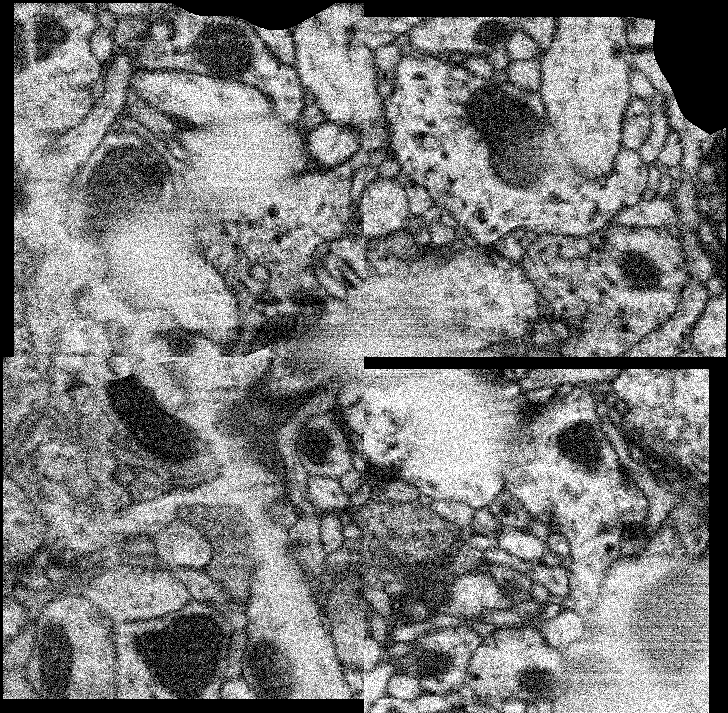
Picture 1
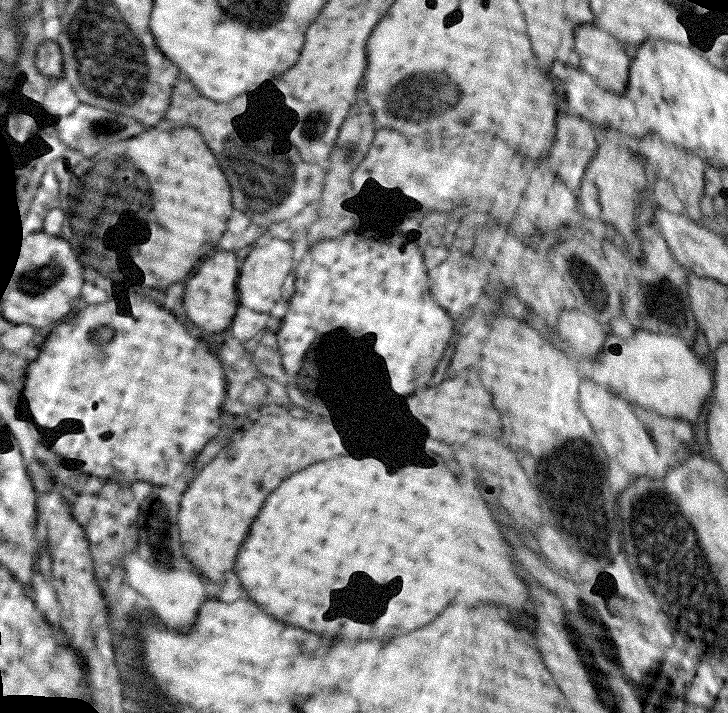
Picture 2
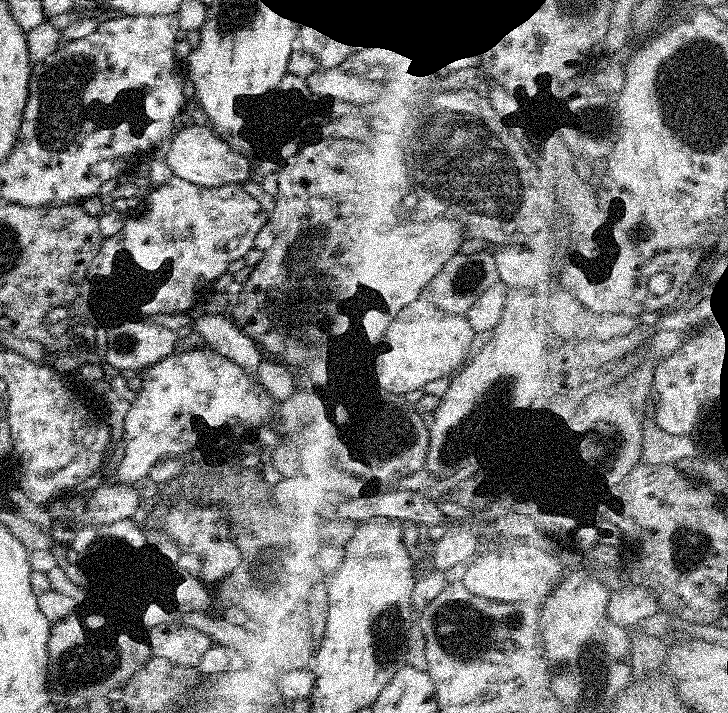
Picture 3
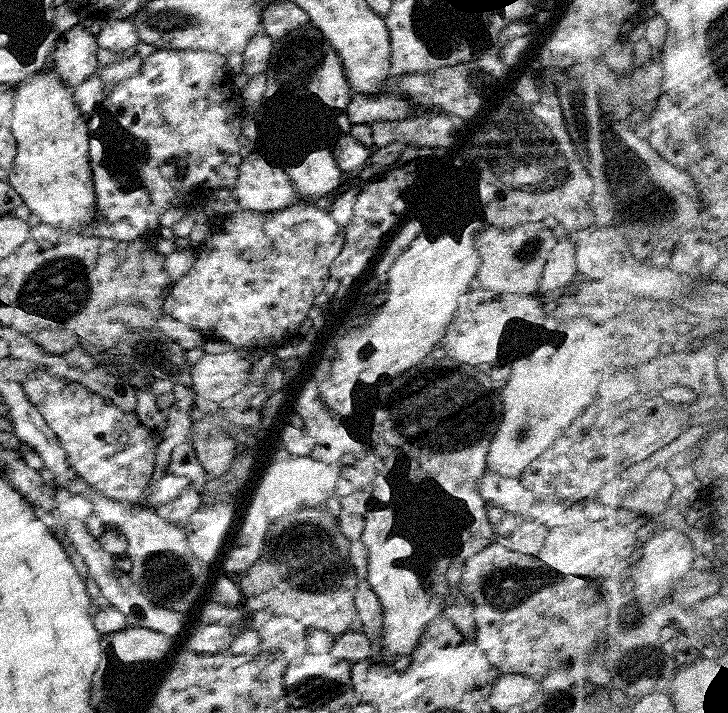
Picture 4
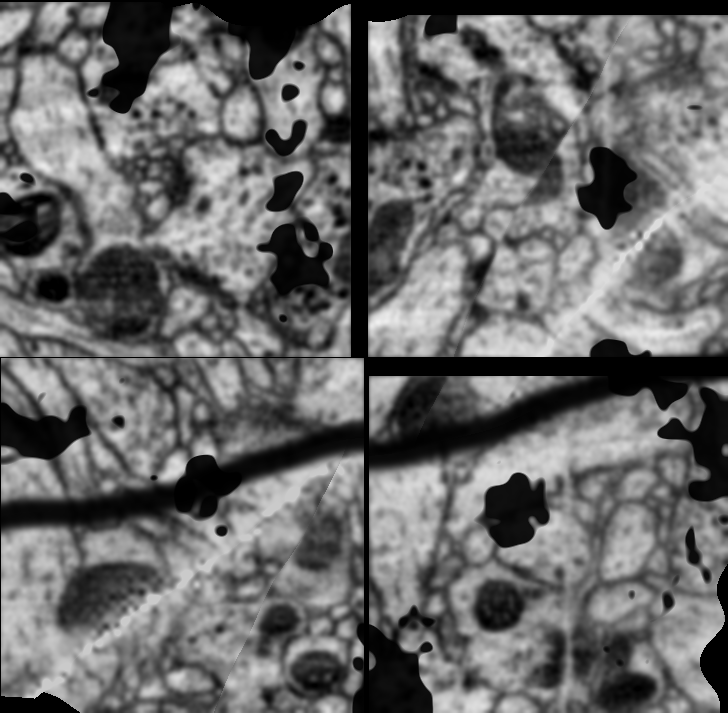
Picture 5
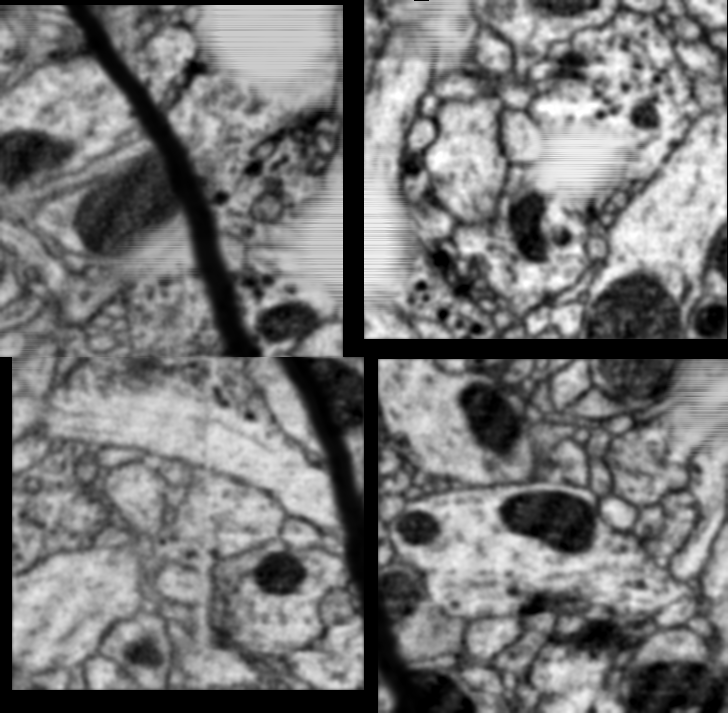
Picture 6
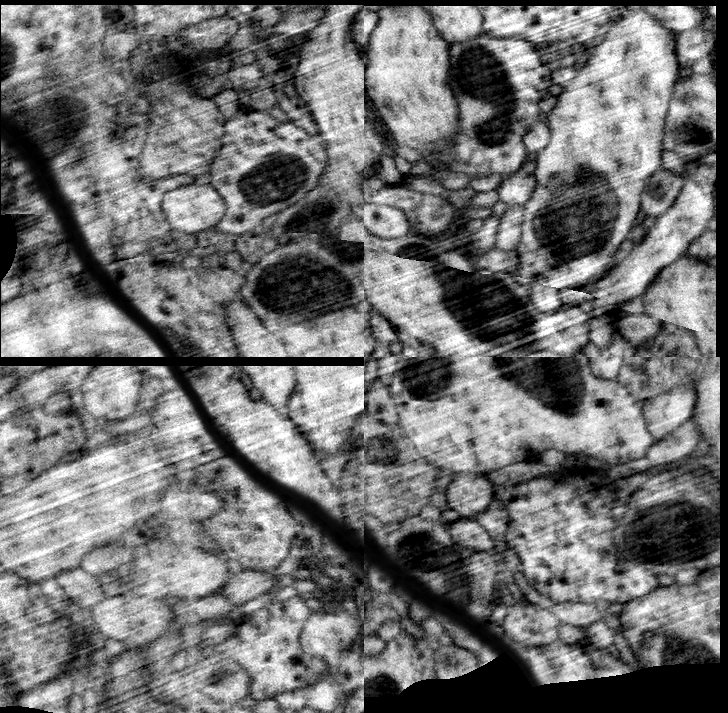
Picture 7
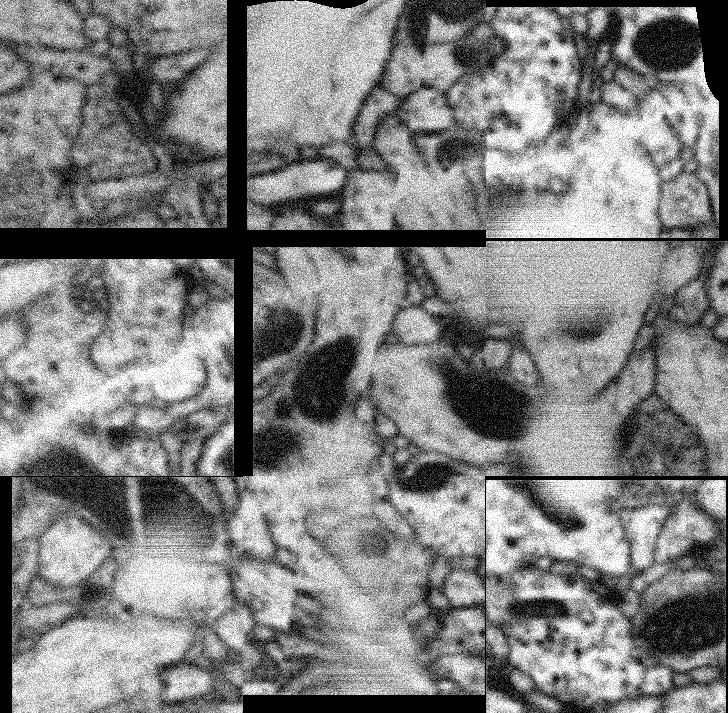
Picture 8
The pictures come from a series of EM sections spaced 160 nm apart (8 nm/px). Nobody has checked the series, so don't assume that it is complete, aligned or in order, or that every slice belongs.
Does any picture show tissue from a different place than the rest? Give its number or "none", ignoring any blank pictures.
2

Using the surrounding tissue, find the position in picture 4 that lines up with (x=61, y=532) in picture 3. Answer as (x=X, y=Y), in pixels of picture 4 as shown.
(x=116, y=550)

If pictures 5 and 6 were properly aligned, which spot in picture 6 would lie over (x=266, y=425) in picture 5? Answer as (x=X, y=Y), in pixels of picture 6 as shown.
(x=509, y=461)

